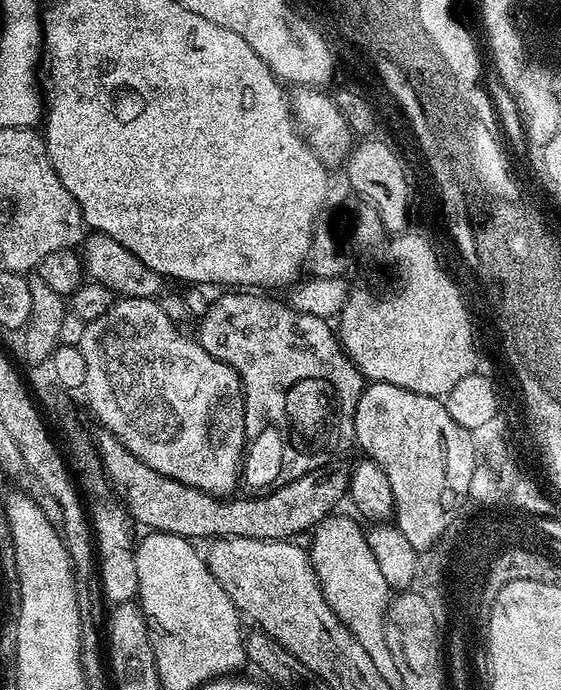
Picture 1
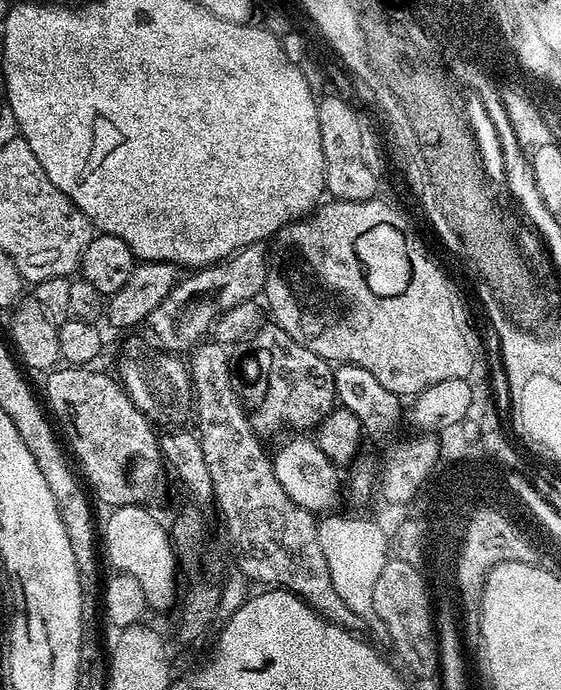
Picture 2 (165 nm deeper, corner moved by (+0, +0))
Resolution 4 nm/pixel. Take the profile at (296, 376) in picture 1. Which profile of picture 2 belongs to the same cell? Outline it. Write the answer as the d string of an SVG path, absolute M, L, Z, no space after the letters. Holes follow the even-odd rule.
M274 322L265 323L255 333L252 342L256 351L252 360L260 369L248 388L248 396L252 400L260 400L256 404L260 411L259 427L280 428L285 424L288 428L315 429L337 403L333 365L306 350L306 346L294 342L294 338Z

